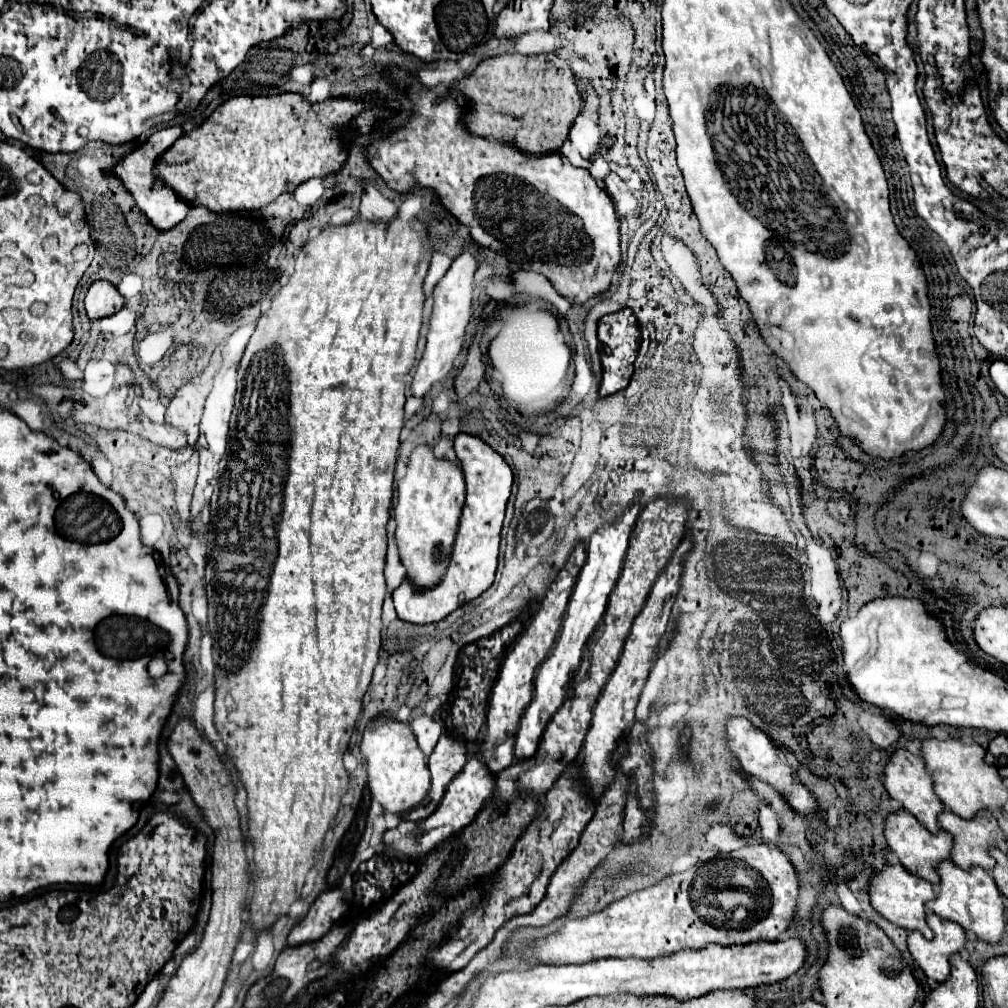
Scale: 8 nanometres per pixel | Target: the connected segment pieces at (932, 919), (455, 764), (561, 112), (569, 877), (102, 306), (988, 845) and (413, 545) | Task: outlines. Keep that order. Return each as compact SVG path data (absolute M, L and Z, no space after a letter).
M933 913L927 917L927 923L933 929L935 939L927 941L923 935L915 931L915 933L909 933L907 945L913 959L923 969L923 973L929 979L935 979L937 983L943 983L951 975L949 957L965 949L967 937L961 925L945 921Z
M447 733L441 735L439 743L435 745L433 755L429 757L431 789L429 789L427 797L417 807L403 813L401 819L421 821L421 819L429 817L435 811L435 807L439 805L447 785L463 769L465 763L467 763L467 745L465 745L465 741L459 741L457 737L449 737Z
M541 53L541 55L497 55L491 59L485 59L479 63L479 67L471 73L471 77L461 79L455 83L455 89L459 89L469 101L471 101L471 113L465 117L467 129L481 137L493 137L499 141L511 141L525 153L549 153L561 149L563 141L569 137L569 129L573 127L573 121L581 113L581 93L577 85L577 77L571 71L569 63L559 59L555 53Z
M619 771L619 775L617 775L617 779L613 781L613 785L609 785L609 789L603 793L601 801L597 801L593 819L591 819L589 825L585 827L577 849L575 849L575 851L569 855L569 859L565 859L563 865L555 871L555 875L553 875L553 879L551 879L551 883L549 883L549 887L547 887L547 893L545 893L545 897L543 897L543 901L541 901L531 913L507 921L507 923L497 931L497 935L509 935L511 929L521 927L521 925L543 927L543 925L551 923L555 917L567 913L569 905L571 905L573 899L575 899L577 887L587 879L587 875L591 873L591 869L593 869L599 861L603 861L605 855L609 855L609 851L611 851L611 849L615 847L615 843L619 841L619 827L621 827L621 821L623 821L623 805L625 805L625 789L627 789L627 785L623 785L621 781L625 781L625 779L621 777L621 771Z
M95 281L85 295L85 311L91 321L109 317L123 307L123 297L109 281Z
M949 811L939 815L939 825L955 835L955 845L951 853L951 861L961 869L983 867L987 871L993 869L995 861L989 855L989 849L999 847L1005 841L1005 833L997 825L993 813L981 811L973 819L961 819Z
M419 445L409 457L407 473L397 483L397 491L399 503L395 507L395 539L399 543L401 561L407 567L407 577L419 587L435 585L449 565L457 523L465 501L465 477L461 463L457 459L435 457L431 445Z

